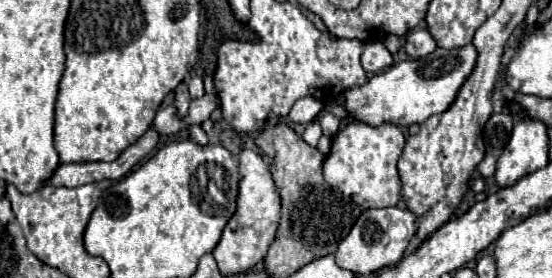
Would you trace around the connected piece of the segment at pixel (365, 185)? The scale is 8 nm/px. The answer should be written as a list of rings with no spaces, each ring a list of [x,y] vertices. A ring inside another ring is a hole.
[[[359,121],[347,123],[345,129],[337,133],[331,145],[331,153],[323,163],[325,181],[347,193],[361,209],[385,209],[395,207],[401,201],[401,175],[397,171],[397,161],[405,147],[405,135],[397,125],[369,127]]]

